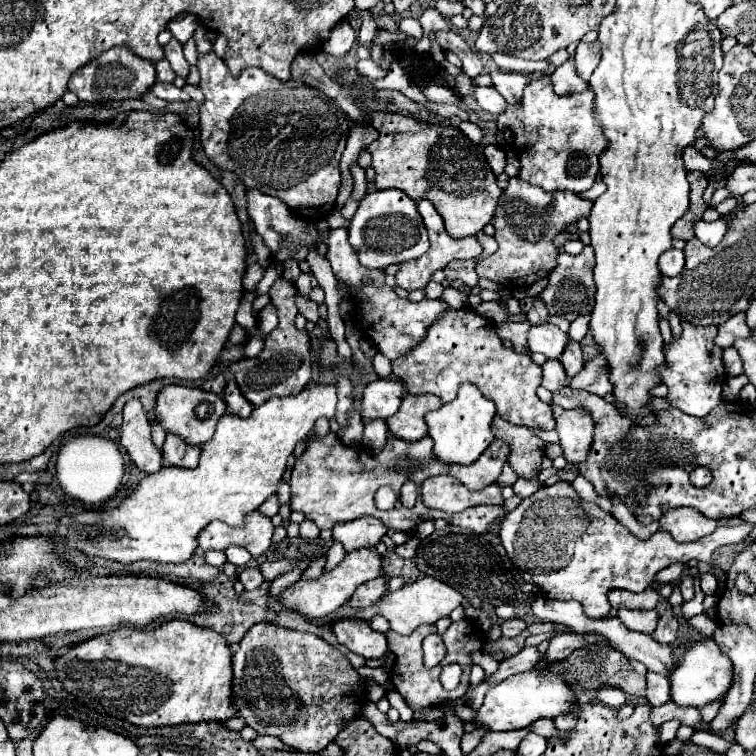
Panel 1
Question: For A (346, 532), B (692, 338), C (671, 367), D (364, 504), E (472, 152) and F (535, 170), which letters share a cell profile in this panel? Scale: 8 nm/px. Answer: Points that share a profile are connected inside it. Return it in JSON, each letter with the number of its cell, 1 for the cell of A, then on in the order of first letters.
{"A":1,"B":2,"C":2,"D":3,"E":4,"F":5}

